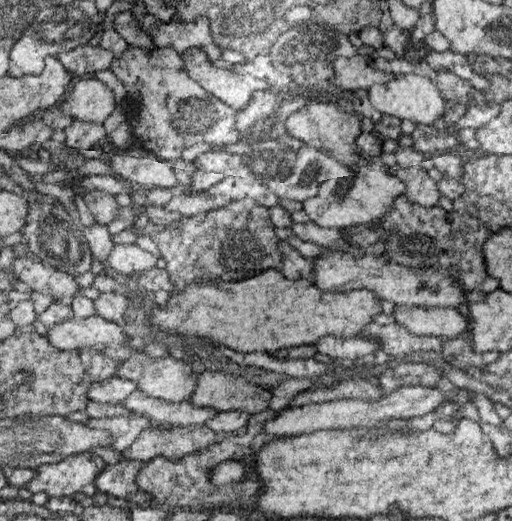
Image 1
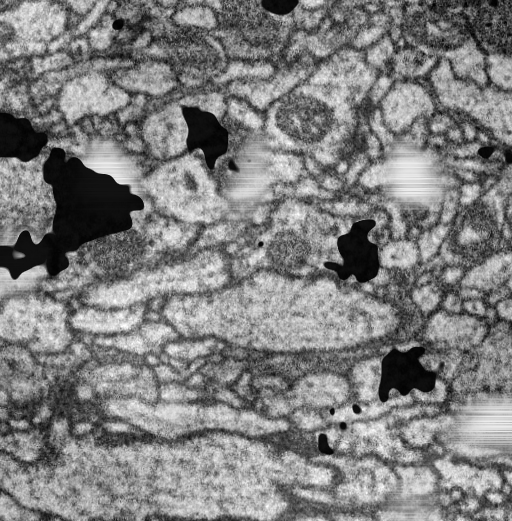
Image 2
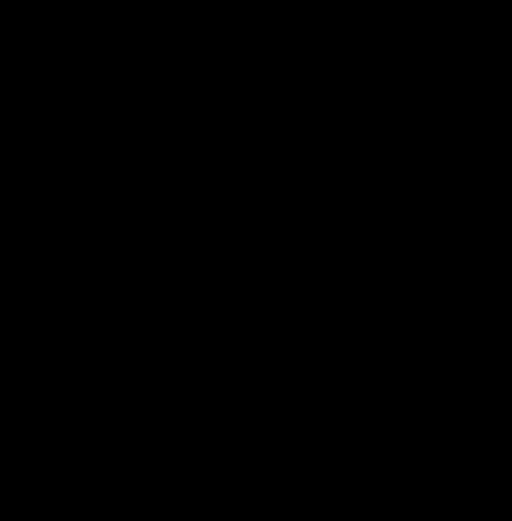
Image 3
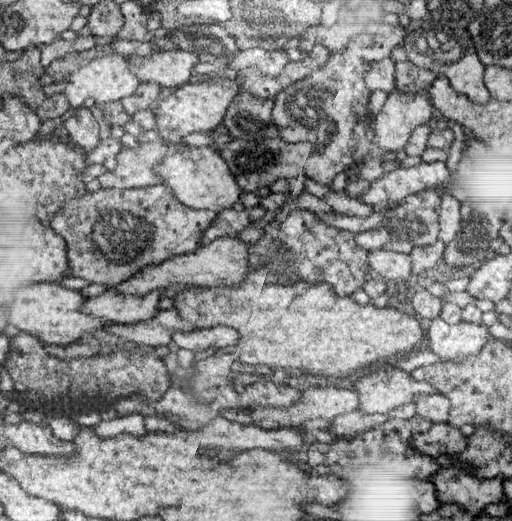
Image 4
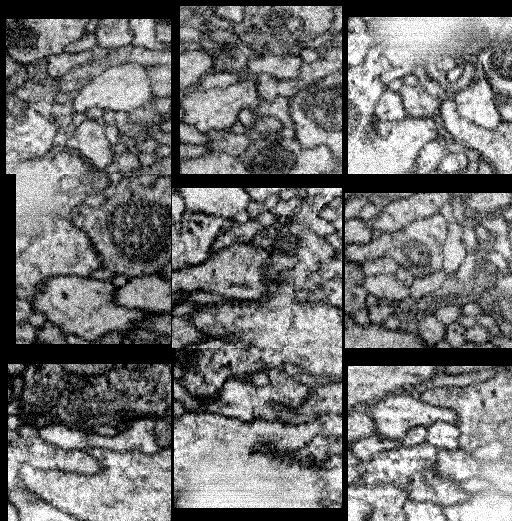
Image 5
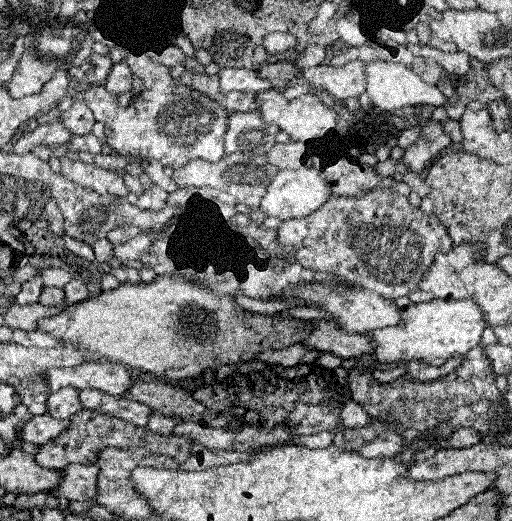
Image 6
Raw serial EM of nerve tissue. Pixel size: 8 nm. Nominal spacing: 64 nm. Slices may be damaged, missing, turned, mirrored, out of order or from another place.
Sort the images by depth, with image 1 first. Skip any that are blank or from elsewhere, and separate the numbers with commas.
1, 2, 4, 5, 6

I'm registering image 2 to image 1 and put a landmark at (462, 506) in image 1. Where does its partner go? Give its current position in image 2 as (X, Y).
(68, 504)

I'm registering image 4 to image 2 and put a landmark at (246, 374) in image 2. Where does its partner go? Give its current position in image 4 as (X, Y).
(242, 386)

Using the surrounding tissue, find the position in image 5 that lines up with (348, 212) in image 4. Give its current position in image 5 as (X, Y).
(350, 237)

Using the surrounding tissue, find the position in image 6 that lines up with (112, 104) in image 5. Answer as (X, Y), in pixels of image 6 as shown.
(410, 104)

